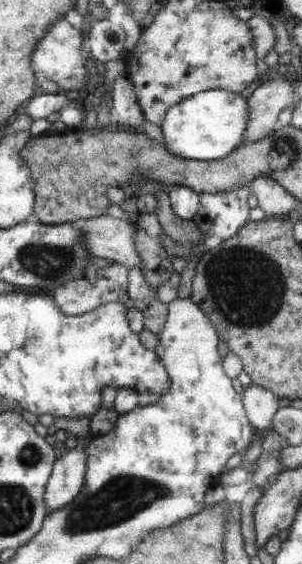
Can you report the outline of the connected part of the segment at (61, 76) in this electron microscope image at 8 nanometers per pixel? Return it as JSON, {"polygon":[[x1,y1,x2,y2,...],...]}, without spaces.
{"polygon":[[64,17,55,19,47,27,45,35,41,37,39,45,35,47,35,53,31,55,31,58,33,58,33,69,39,81,49,79,63,90,76,89,78,91,79,87,85,87,87,81,89,81,89,75,83,67,85,57,81,57,81,33,73,28]]}

